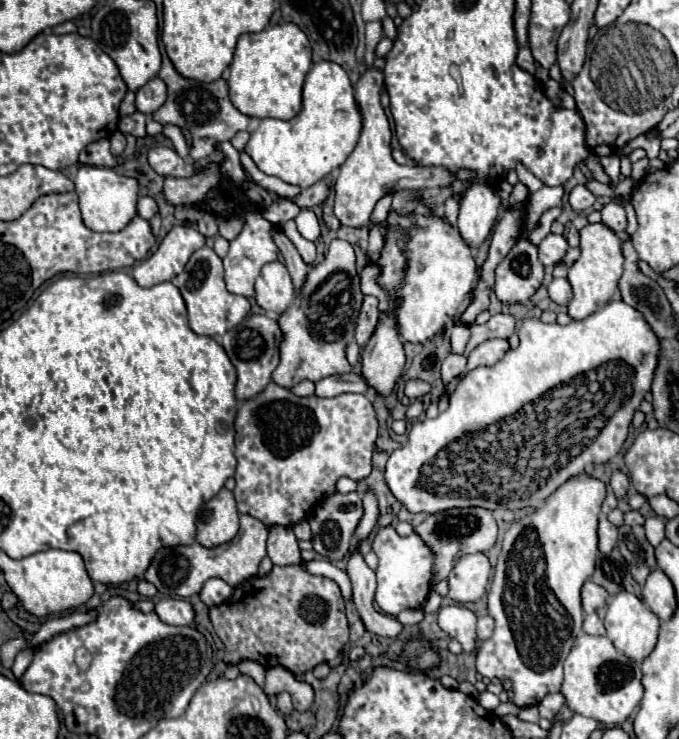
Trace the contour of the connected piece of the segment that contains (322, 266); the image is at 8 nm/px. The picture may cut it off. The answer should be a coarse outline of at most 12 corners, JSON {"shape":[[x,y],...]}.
{"shape":[[335,239],[279,317],[273,381],[351,373],[363,293]]}

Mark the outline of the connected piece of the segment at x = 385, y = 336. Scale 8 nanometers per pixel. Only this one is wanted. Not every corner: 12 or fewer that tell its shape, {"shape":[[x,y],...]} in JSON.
{"shape":[[391,315],[361,353],[361,375],[389,397],[405,353]]}

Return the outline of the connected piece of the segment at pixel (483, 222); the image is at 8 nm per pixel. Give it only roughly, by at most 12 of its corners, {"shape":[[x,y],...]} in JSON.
{"shape":[[485,181],[461,197],[457,229],[471,247],[491,233],[501,199]]}

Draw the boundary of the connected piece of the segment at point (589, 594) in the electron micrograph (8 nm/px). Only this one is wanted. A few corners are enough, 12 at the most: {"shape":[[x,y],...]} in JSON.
{"shape":[[585,581],[581,591],[583,611],[603,609],[607,593],[601,585]]}

